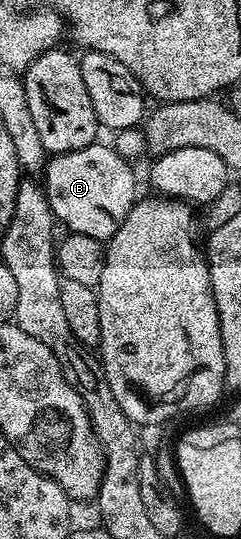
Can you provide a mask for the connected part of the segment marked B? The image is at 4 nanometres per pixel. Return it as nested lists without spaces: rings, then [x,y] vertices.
[[[93,143],[82,147],[78,151],[55,154],[47,162],[42,174],[42,184],[44,194],[48,197],[48,202],[52,208],[52,216],[57,222],[60,221],[65,226],[67,232],[78,235],[90,235],[90,239],[98,239],[105,243],[111,241],[118,231],[118,227],[126,219],[126,215],[138,200],[136,193],[136,177],[132,174],[132,169],[123,161],[121,154],[113,148],[111,144],[100,145]]]

